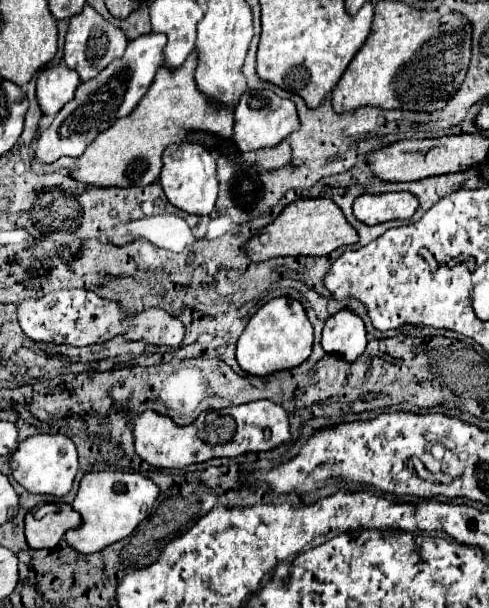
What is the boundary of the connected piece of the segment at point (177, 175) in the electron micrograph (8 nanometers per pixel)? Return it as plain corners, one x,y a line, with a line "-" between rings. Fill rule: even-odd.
180,142
168,146
162,154
162,172
160,184
170,204
188,214
210,214
218,196
218,180
216,180
216,160
214,156
200,144

